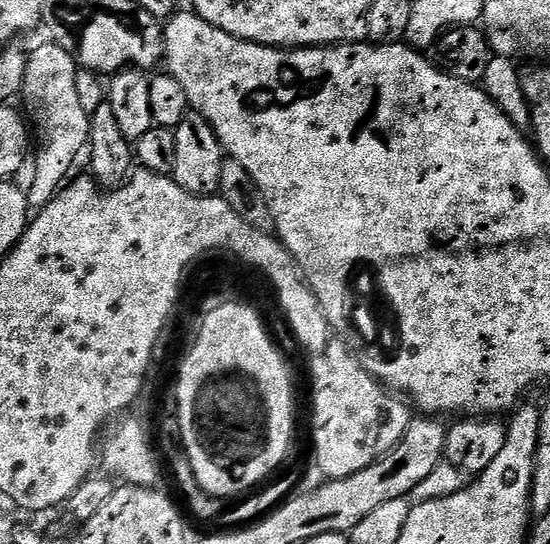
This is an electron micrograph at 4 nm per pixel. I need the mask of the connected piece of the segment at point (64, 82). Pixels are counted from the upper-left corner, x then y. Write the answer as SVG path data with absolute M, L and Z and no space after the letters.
M54 42L47 43L41 48L31 49L22 93L22 101L28 107L27 115L30 117L35 139L36 136L40 139L40 149L37 152L35 149L34 152L36 169L32 172L32 185L27 185L26 188L29 205L36 210L45 208L56 197L62 185L69 179L68 171L75 166L80 151L88 148L90 119L86 110L82 110L78 103L78 90L74 90L74 78L78 71L76 60Z

